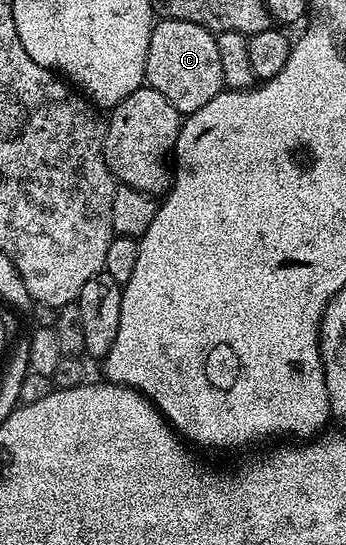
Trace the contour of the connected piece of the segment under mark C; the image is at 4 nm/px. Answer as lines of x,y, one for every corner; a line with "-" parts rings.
160,19
156,23
153,34
149,38
149,54
145,58
145,80
153,90
157,90
180,114
190,114
201,110
205,102
213,102
219,92
224,91
225,85
221,74
221,54
217,54
216,33
208,28
197,26
193,22

